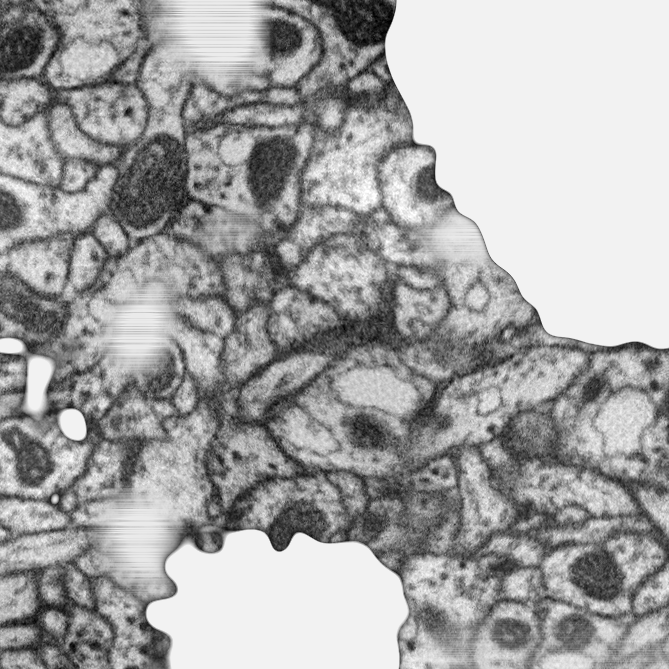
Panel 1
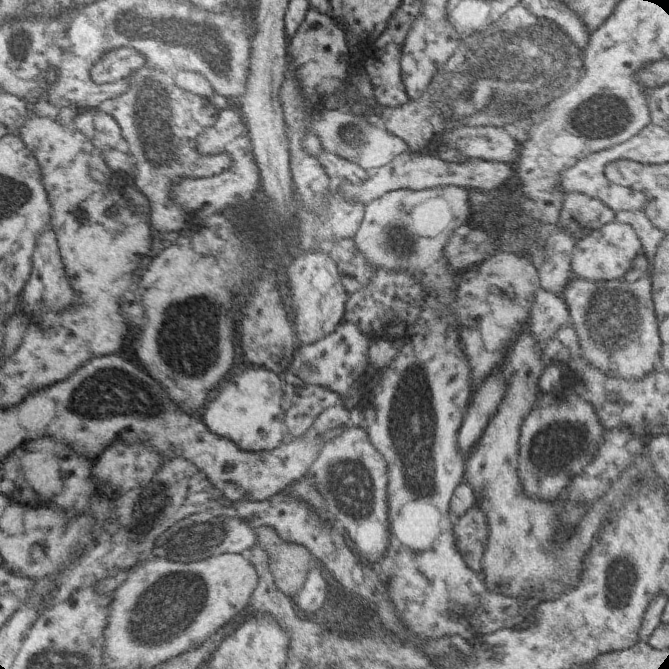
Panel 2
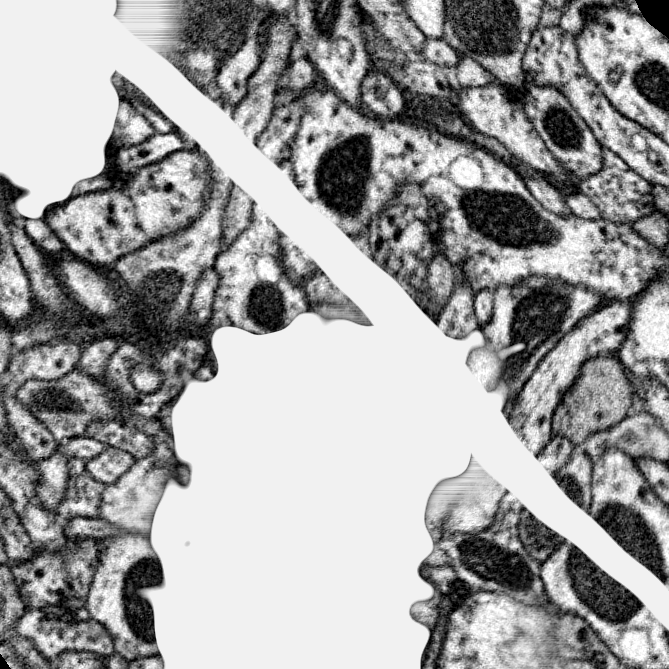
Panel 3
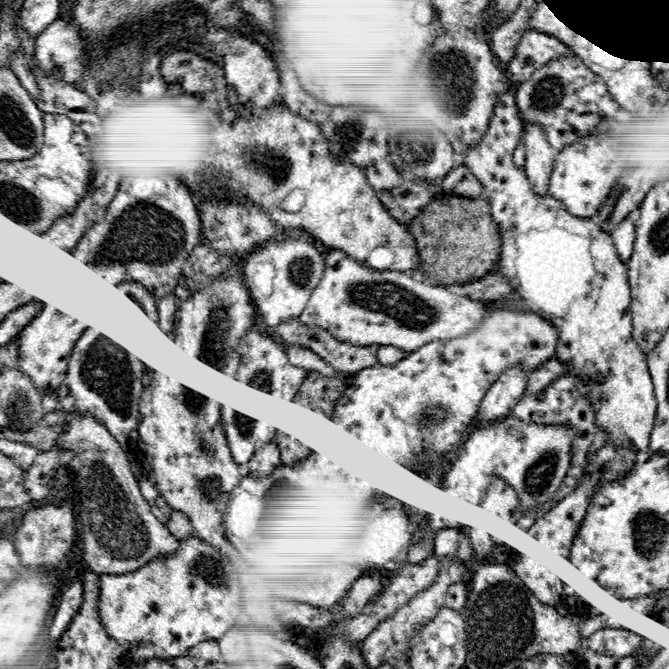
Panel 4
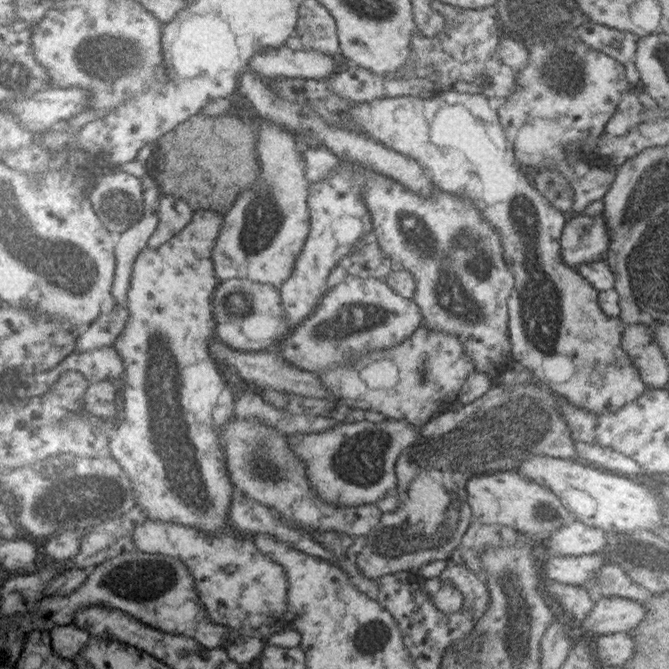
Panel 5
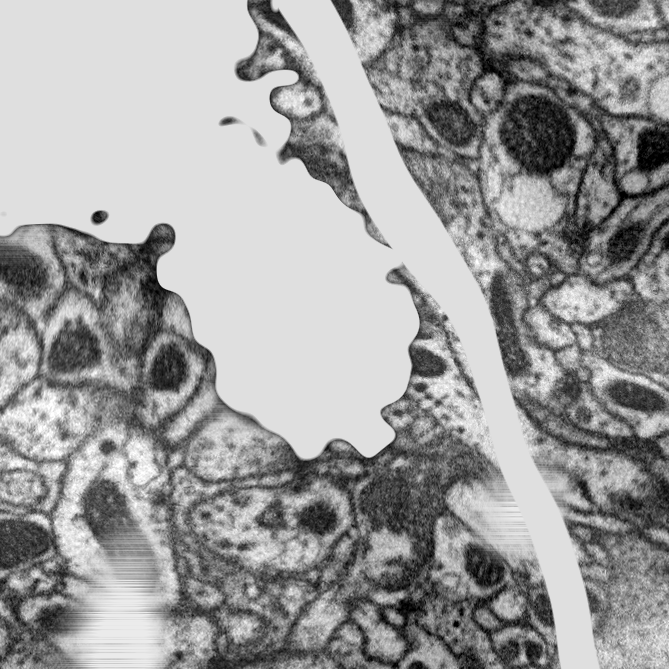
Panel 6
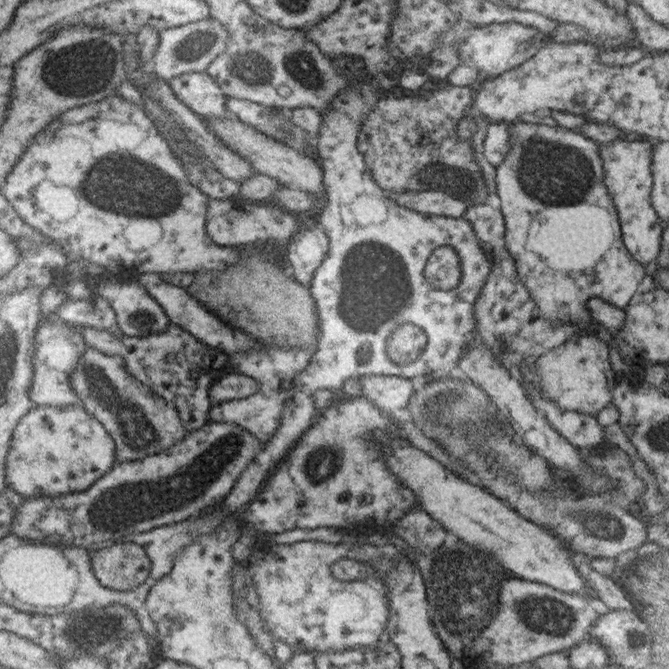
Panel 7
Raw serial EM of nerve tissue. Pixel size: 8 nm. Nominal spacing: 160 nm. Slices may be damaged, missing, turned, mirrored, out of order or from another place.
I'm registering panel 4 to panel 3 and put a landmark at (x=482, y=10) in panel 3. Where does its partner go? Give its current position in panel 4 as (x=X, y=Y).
(x=498, y=628)

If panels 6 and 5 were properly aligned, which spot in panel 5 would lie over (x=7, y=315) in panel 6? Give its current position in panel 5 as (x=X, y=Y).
(x=56, y=300)

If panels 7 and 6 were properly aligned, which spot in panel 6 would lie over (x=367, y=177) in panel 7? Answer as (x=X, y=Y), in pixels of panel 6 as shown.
(x=324, y=106)

